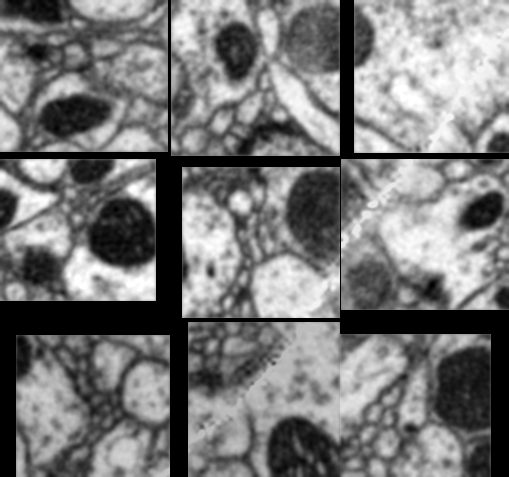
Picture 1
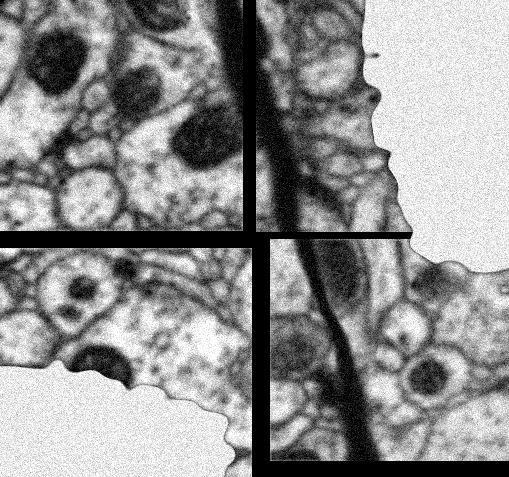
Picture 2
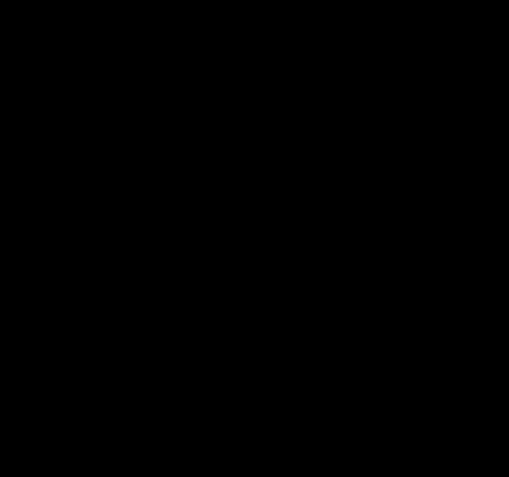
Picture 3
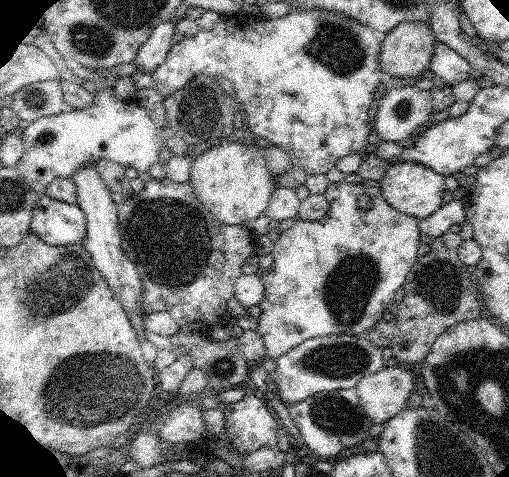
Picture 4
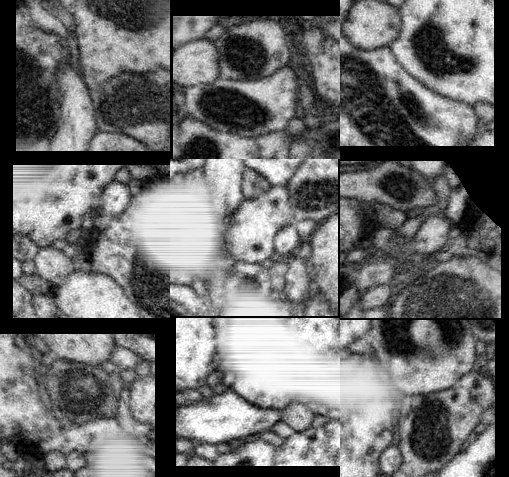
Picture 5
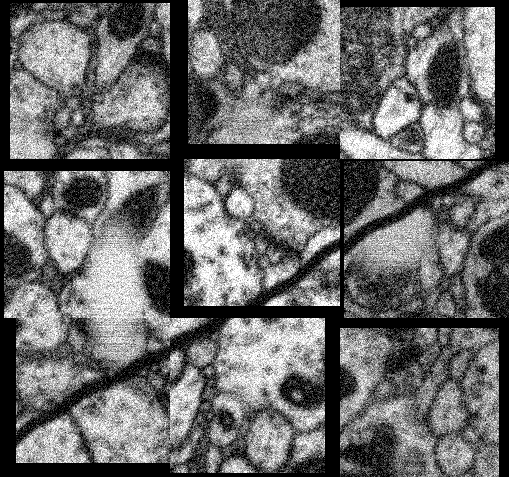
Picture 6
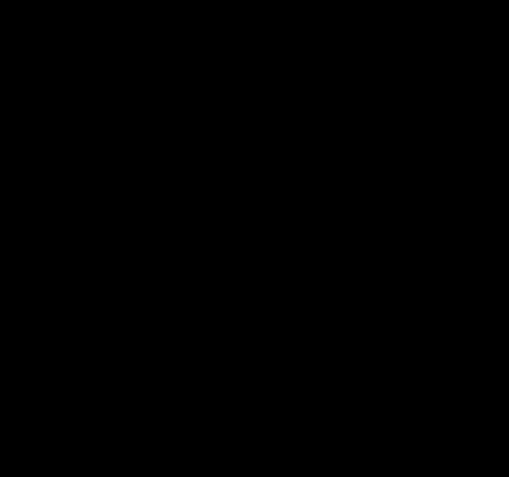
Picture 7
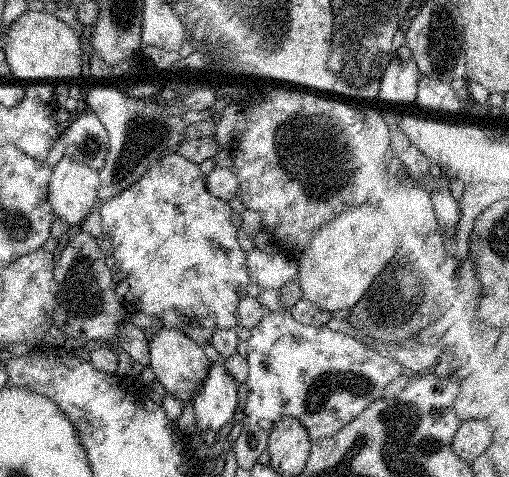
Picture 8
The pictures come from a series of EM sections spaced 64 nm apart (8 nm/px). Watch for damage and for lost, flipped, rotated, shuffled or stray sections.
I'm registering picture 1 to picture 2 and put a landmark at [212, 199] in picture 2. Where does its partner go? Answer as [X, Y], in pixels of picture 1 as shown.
[212, 292]

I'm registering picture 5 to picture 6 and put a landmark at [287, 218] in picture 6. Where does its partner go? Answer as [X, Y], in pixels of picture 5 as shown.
[118, 249]

